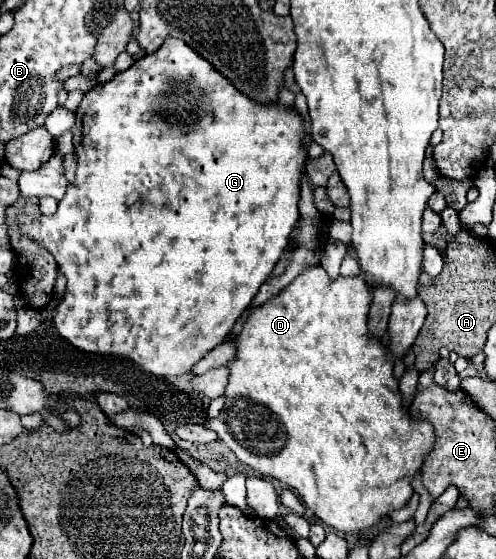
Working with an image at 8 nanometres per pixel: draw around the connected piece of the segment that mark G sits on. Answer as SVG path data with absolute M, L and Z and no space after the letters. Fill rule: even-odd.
M166 38L160 50L142 56L128 70L118 72L110 82L98 84L84 94L84 100L76 112L72 134L78 156L76 180L68 184L66 196L58 204L58 212L54 216L42 214L40 218L32 218L26 212L16 216L18 232L42 244L54 256L58 270L68 280L64 302L60 302L54 316L54 326L62 338L66 338L82 352L128 358L154 376L188 374L198 360L202 360L212 348L228 338L234 322L248 308L250 300L286 250L288 236L298 220L300 174L306 162L302 118L298 112L284 106L266 110L266 106L254 106L254 102L246 102L246 98L242 98L242 94L238 94L238 90L234 90L234 86L230 86L230 82L226 82L226 78L222 78L222 74L210 66L210 62L186 46L186 42L178 38Z

